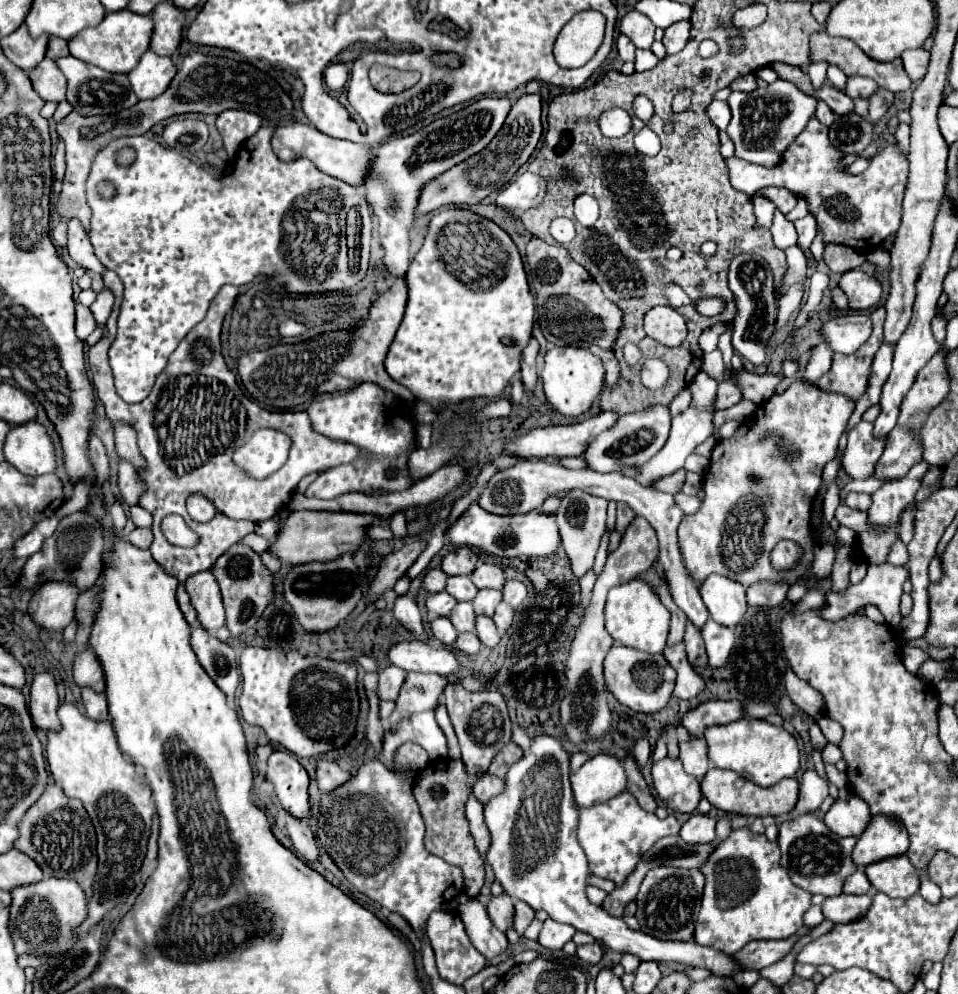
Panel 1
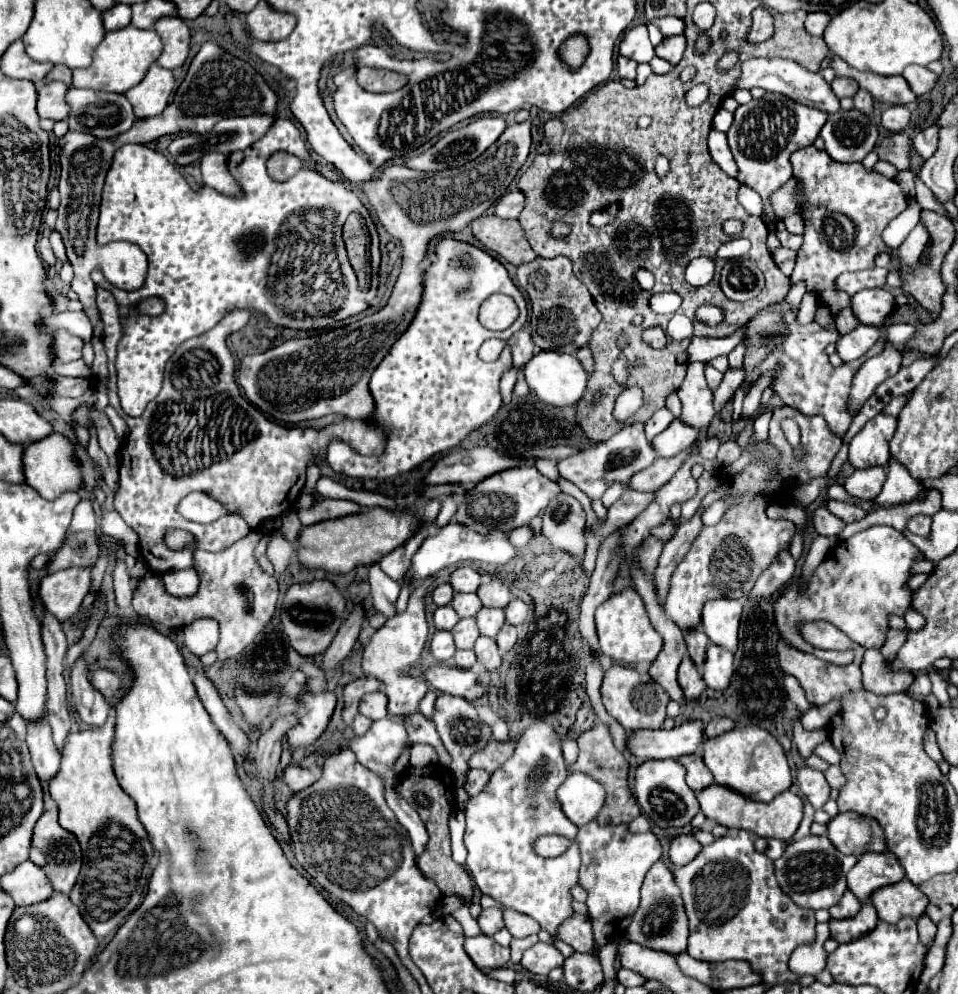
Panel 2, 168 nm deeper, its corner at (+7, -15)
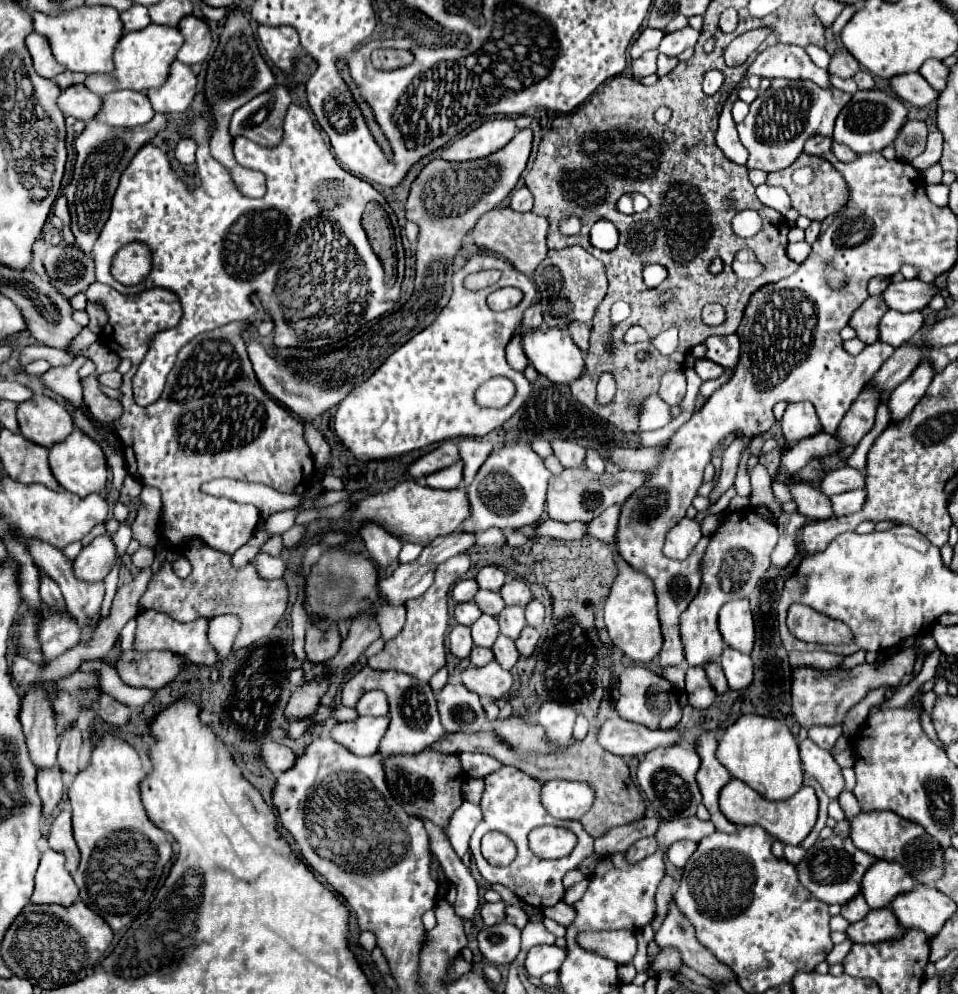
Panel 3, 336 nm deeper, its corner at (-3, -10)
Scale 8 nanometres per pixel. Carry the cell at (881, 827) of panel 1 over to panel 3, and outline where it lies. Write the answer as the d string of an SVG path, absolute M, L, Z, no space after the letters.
M877 860L873 866L863 874L861 892L871 908L889 906L893 896L899 892L907 892L915 886L909 872L899 862Z

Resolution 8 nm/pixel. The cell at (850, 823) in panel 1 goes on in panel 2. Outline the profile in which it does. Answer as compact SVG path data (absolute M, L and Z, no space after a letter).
M839 813L827 825L829 839L845 855L863 855L869 851L885 851L883 829L871 817L857 813Z

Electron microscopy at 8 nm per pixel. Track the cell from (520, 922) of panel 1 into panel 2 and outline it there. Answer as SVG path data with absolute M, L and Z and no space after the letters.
M503 911L505 927L513 937L527 937L531 933L539 933L539 923L535 919L529 919L527 915L521 915L519 911Z

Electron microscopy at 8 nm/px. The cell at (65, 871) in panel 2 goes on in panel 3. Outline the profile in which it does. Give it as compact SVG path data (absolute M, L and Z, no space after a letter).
M63 808L63 810L53 818L53 824L51 824L47 842L49 842L49 848L51 848L51 850L65 854L65 858L67 858L65 866L67 866L67 870L69 870L71 874L75 874L75 870L79 868L81 852L79 852L79 846L77 846L77 842L75 842L75 838L73 838L73 830L71 830L71 810L69 810L69 808Z

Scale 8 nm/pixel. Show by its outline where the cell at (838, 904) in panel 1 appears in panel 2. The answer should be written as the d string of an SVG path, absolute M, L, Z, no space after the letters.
M863 903L861 911L855 917L849 919L841 919L835 921L831 919L831 937L837 943L851 943L853 939L861 939L865 937L869 931L873 931L873 927L877 927L877 911L871 903Z

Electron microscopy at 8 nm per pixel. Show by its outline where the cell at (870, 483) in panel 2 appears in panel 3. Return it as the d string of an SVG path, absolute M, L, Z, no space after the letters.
M851 466L829 472L821 482L821 490L827 496L847 492L847 490L859 490L859 488L861 490L865 488L865 472L861 472L857 468L851 468Z

